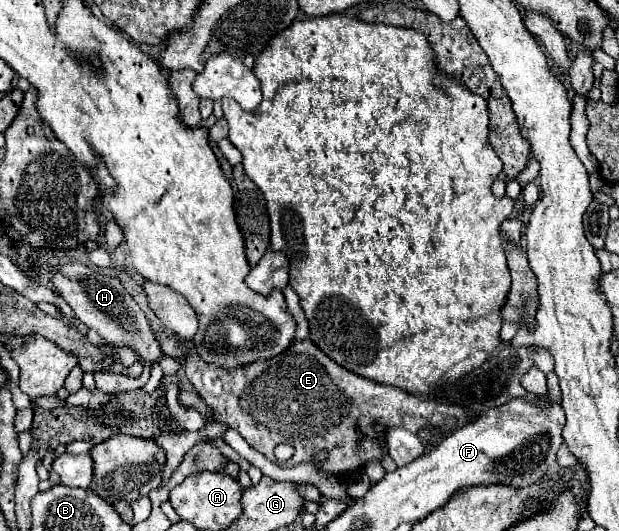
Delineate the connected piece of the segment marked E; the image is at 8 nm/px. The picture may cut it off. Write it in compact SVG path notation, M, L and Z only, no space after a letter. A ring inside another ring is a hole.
M187 339L185 347L185 377L193 383L205 405L211 407L217 423L237 429L241 437L269 461L275 461L275 445L293 445L295 455L281 463L281 467L295 467L309 461L323 475L347 477L371 461L383 461L387 453L385 435L391 429L403 427L413 433L435 429L449 435L453 429L465 427L473 421L473 417L459 405L419 399L401 389L359 377L339 367L309 339L295 339L283 353L231 371L205 363L199 357L193 339ZM319 453L325 453L327 457L317 461L315 455Z

